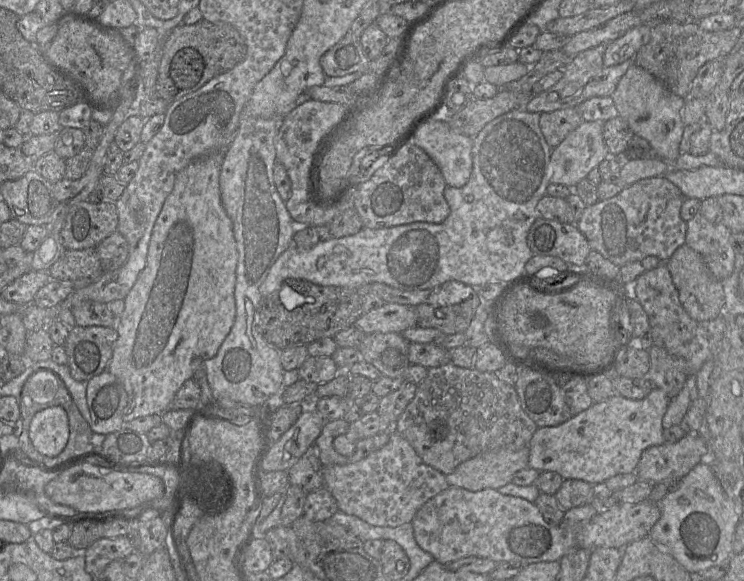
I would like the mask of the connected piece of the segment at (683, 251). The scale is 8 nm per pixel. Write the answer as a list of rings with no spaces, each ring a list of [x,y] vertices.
[[[684,243],[665,263],[678,290],[680,303],[693,320],[709,321],[723,314],[725,294],[722,282],[711,274],[699,253]]]

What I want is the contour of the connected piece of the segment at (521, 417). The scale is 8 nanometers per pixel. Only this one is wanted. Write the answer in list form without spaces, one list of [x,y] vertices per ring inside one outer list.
[[[448,363],[428,368],[428,374],[418,384],[415,396],[391,430],[405,438],[425,464],[445,475],[462,462],[493,449],[519,450],[529,446],[538,426],[523,410],[514,386],[497,378],[494,372],[481,372]]]

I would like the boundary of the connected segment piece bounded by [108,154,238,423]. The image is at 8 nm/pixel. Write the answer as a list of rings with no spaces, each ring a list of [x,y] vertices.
[[[212,154],[199,158],[176,175],[173,190],[167,196],[153,227],[146,265],[124,299],[125,309],[121,317],[118,318],[117,326],[115,326],[118,332],[118,338],[114,343],[113,356],[108,366],[108,371],[122,383],[128,394],[128,405],[123,412],[124,423],[149,415],[162,415],[172,408],[172,402],[176,393],[188,379],[193,378],[199,366],[203,365],[206,360],[213,358],[218,353],[220,346],[234,325],[236,317],[235,285],[238,250],[234,237],[233,223],[227,215],[221,201],[219,180],[223,158],[224,155],[222,154]]]

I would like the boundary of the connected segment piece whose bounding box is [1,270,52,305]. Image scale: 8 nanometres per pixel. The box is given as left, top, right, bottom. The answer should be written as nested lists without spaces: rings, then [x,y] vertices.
[[[31,270],[9,284],[1,296],[18,305],[30,305],[36,293],[51,279],[49,270]]]

